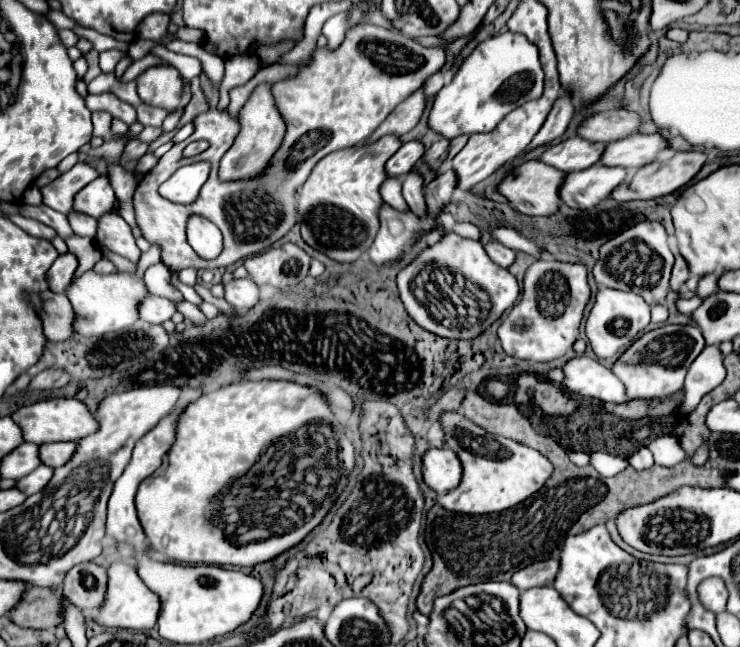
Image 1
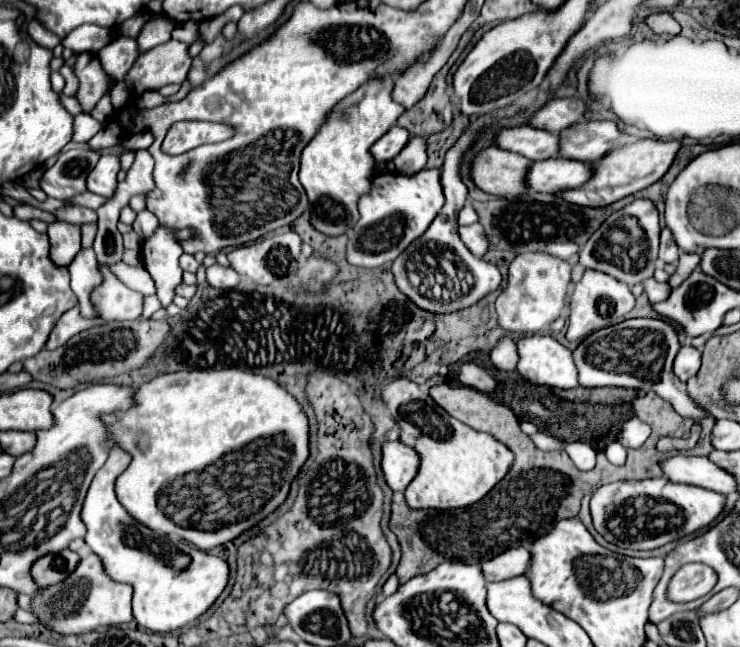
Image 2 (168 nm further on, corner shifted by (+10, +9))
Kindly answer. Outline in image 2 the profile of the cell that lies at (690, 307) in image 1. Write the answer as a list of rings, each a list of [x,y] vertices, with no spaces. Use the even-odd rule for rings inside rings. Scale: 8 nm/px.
[[[646,279],[646,283],[642,283],[642,285],[644,285],[644,291],[652,303],[666,301],[672,293],[672,287],[668,283],[658,283],[656,279]]]

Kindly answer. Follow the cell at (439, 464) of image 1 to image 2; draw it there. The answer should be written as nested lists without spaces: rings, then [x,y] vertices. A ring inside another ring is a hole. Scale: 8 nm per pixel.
[[[386,441],[382,445],[382,453],[382,471],[384,477],[390,477],[390,488],[404,491],[418,475],[420,455],[412,447],[404,447],[404,443],[398,441]]]

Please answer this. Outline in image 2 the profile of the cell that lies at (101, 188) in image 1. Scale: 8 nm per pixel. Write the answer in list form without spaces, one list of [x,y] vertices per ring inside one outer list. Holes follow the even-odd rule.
[[[102,155],[98,165],[86,177],[86,189],[90,193],[110,197],[116,187],[116,175],[120,171],[120,161],[114,155]]]

